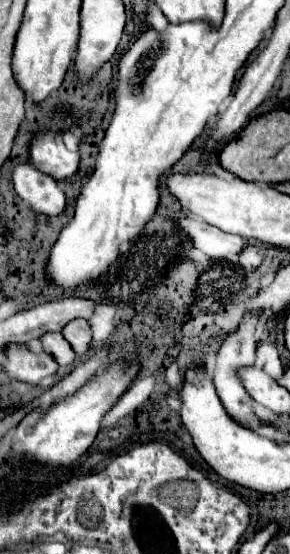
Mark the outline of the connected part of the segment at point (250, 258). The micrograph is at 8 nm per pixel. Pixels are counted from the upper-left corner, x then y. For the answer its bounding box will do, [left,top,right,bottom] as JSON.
[238,245,262,271]

